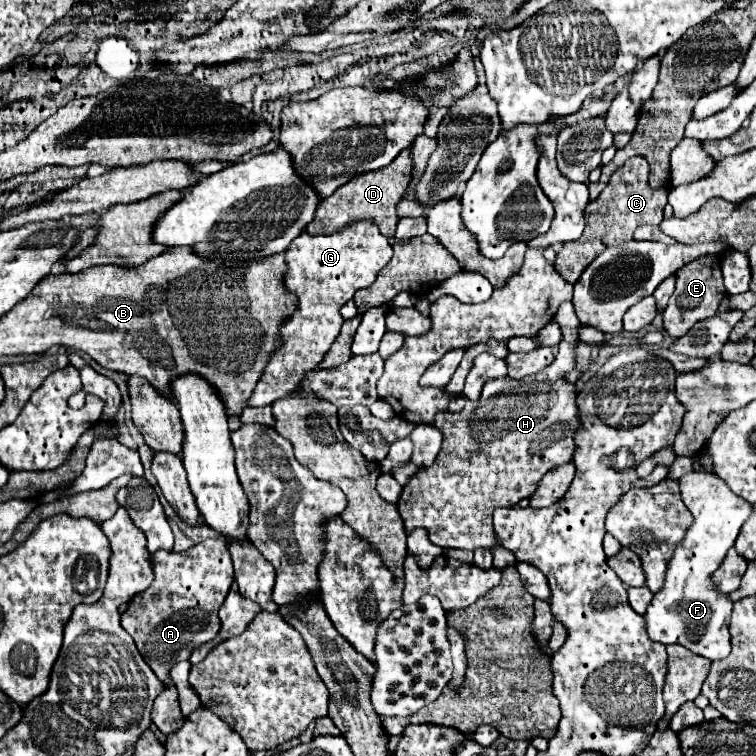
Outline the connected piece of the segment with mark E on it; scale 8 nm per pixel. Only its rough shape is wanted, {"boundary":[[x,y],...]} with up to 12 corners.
{"boundary":[[720,254],[676,272],[662,314],[672,338],[714,316],[726,288]]}

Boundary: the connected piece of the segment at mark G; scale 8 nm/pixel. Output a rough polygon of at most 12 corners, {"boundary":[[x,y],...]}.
{"boundary":[[372,220],[286,250],[298,296],[250,406],[292,394],[392,244]]}

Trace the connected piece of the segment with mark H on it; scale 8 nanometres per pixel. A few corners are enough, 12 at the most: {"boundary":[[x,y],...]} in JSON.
{"boundary":[[580,320],[542,394],[438,412],[442,450],[404,486],[404,530],[440,548],[492,548],[492,512],[530,498],[574,456]]}

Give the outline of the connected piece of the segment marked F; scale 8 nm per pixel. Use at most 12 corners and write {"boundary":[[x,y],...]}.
{"boundary":[[710,472],[678,484],[694,522],[646,610],[650,640],[730,654],[712,574],[752,512]]}

